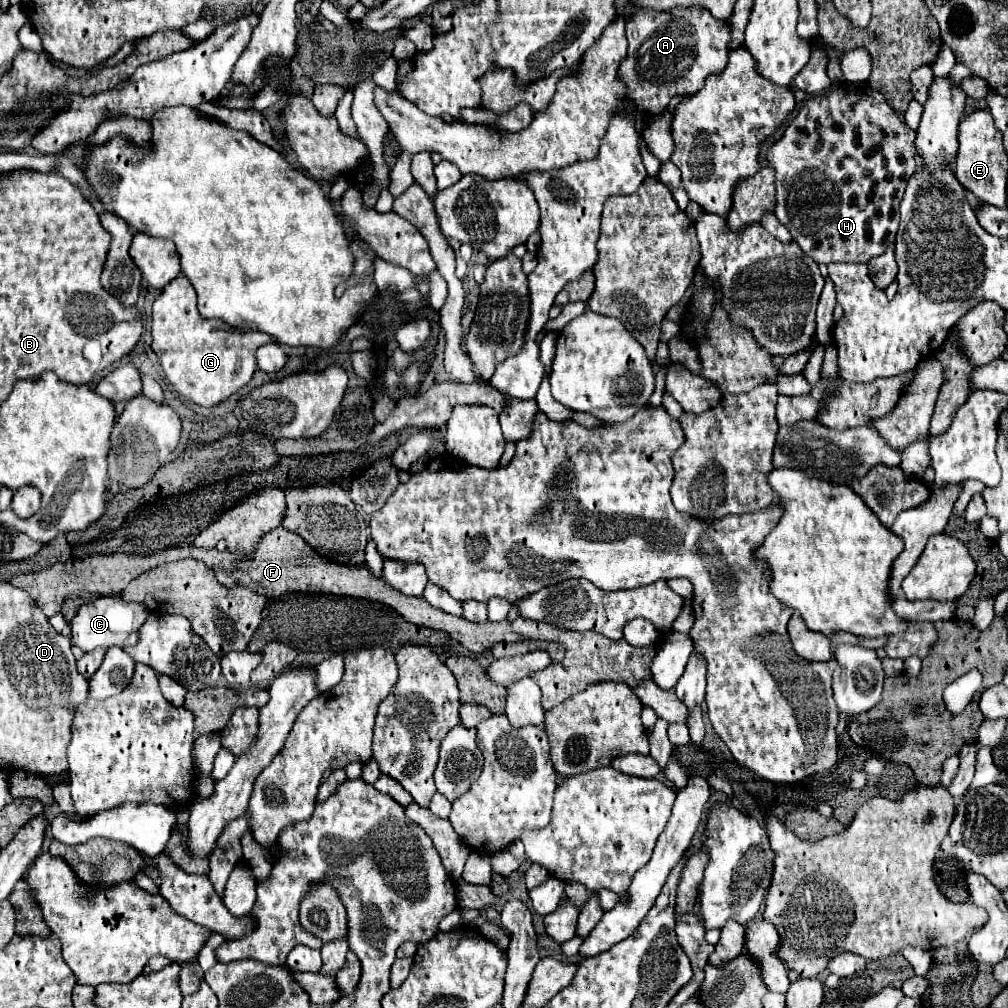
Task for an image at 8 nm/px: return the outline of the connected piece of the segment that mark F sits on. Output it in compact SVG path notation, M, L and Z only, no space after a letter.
M277 527L271 533L265 533L259 539L257 549L251 559L249 557L237 559L237 555L229 553L229 549L225 549L225 553L221 553L217 549L197 549L197 547L191 547L187 551L191 551L191 553L187 553L187 557L195 557L195 559L203 561L209 569L215 571L219 581L223 579L221 583L227 587L231 587L231 585L249 587L249 589L255 589L263 597L279 597L283 593L331 593L331 595L347 595L347 597L361 597L361 599L377 601L377 603L393 607L409 623L445 631L451 639L459 641L471 653L483 653L491 645L501 643L501 641L519 641L521 639L519 635L515 635L511 631L511 625L507 621L499 621L499 623L485 621L479 625L479 623L471 623L463 617L453 617L453 615L447 615L445 611L435 609L423 597L407 597L407 595L399 593L395 587L391 587L385 579L375 577L369 571L367 563L363 563L363 565L347 563L345 565L345 563L327 559L327 557L319 555L307 541L303 541L303 537L299 537L299 533L289 533L285 527Z

